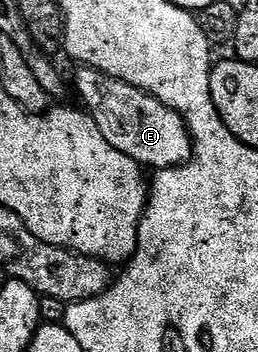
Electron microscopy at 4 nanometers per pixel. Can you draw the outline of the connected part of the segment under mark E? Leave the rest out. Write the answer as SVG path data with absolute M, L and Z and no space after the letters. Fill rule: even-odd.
M80 65L78 69L75 82L73 78L74 91L76 88L87 113L97 128L101 128L101 136L105 136L117 152L125 152L125 156L151 172L168 170L189 161L193 153L191 134L187 122L173 112L173 108L161 104L161 100L146 94L141 88L125 84L91 66Z

